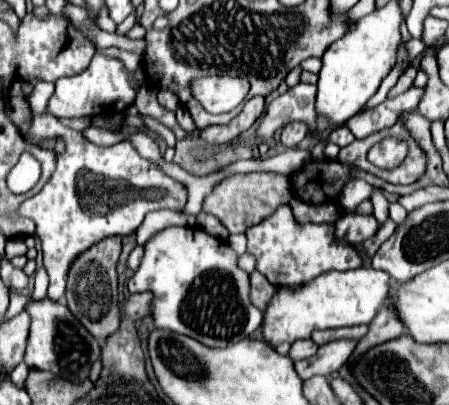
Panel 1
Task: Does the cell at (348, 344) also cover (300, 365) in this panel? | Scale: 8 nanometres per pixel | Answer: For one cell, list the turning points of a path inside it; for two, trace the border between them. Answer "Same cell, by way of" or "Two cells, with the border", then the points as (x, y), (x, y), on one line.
Same cell, by way of (347, 345), (303, 373)

